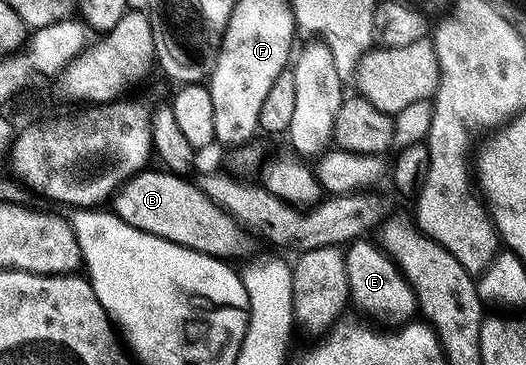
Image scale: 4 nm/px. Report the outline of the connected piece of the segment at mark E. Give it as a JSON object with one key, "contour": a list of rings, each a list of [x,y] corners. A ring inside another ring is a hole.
{"contour":[[[368,240],[352,241],[344,250],[350,302],[358,305],[367,314],[365,315],[367,319],[375,318],[375,320],[370,319],[375,323],[385,324],[390,328],[404,326],[419,313],[414,289],[402,275],[402,269],[383,252],[377,241],[366,241]]]}

